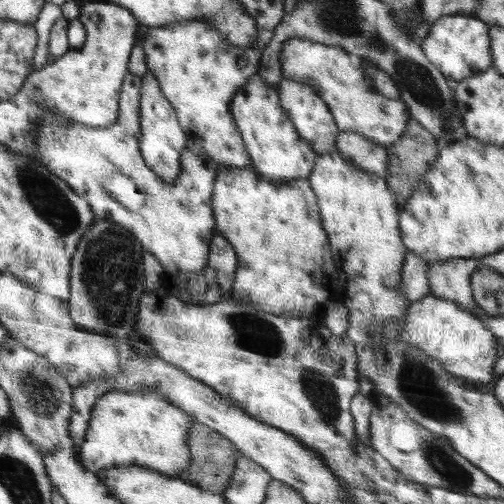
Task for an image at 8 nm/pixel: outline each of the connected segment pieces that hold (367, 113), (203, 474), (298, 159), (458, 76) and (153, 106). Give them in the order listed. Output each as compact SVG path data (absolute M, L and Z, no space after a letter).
M290 38L280 50L282 79L292 79L314 87L328 105L336 126L342 132L356 132L374 144L388 148L400 140L410 119L407 104L400 99L390 99L372 89L361 69L354 68L346 50L312 42L308 38Z
M196 423L189 431L188 447L190 454L190 464L188 469L185 469L178 477L189 484L196 485L204 490L212 491L213 493L223 493L232 483L232 476L237 468L237 462L240 456L243 456L238 451L232 442L229 442L222 434L209 426Z
M254 73L244 87L234 93L230 112L242 135L246 151L252 159L252 168L272 183L287 183L292 179L309 178L318 153L308 141L300 137L294 123L282 109L278 90L270 87L260 75Z
M470 15L440 17L430 26L428 36L420 42L428 61L436 66L449 83L457 84L465 78L483 73L491 68L491 44L489 26Z
M149 71L142 76L142 117L140 118L140 154L156 176L164 182L175 182L180 174L180 158L187 148L187 134L180 127L176 111L162 94L158 79Z

